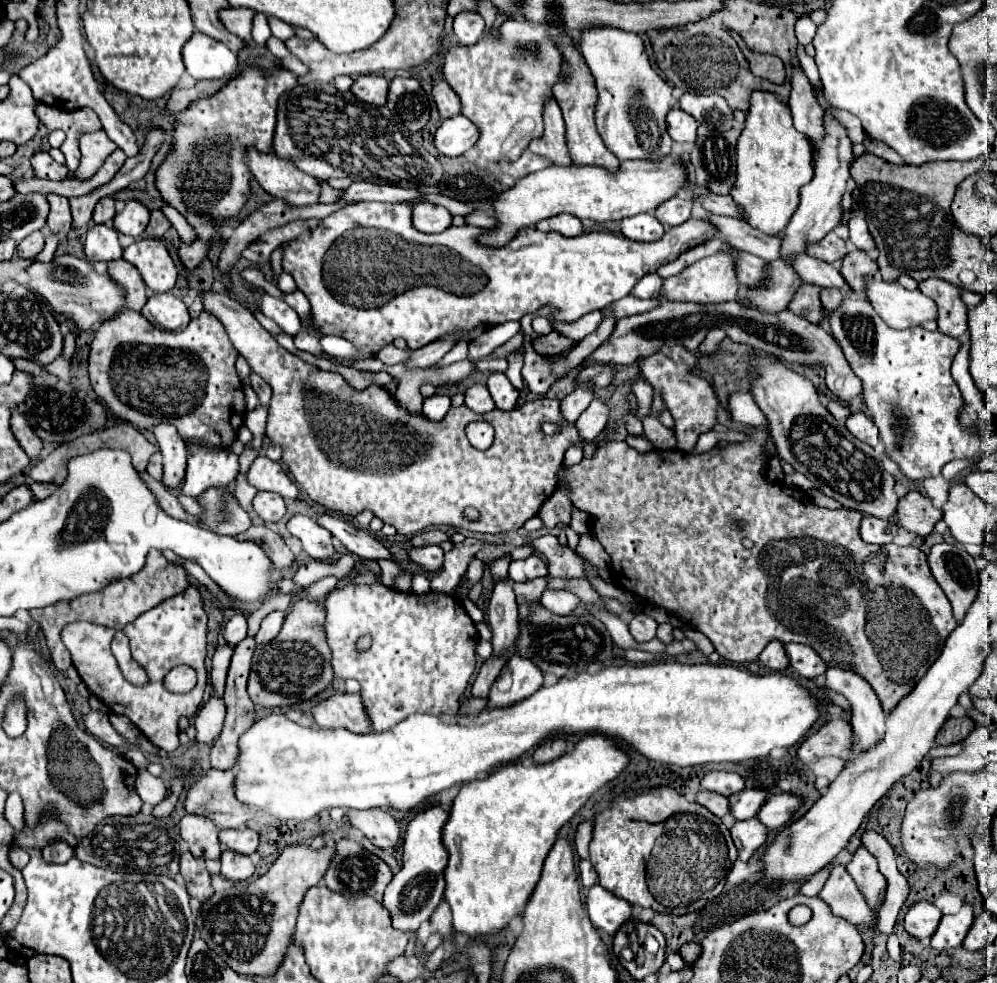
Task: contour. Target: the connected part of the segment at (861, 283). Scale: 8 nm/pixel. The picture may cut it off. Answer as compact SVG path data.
M851 250L845 258L843 258L843 266L841 266L841 274L845 276L847 284L853 288L855 294L865 292L867 286L867 278L875 276L879 272L877 262L871 260L865 252L861 250Z

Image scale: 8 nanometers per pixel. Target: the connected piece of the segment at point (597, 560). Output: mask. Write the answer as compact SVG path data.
M583 534L581 540L579 540L577 550L579 550L579 554L583 554L591 564L595 564L601 570L611 564L609 554L605 552L605 548L601 546L601 542L593 534Z

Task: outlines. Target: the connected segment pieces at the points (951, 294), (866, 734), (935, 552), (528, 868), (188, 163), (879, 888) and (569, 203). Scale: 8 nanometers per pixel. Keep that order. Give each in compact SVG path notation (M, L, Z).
M927 278L927 280L919 282L919 290L925 296L933 298L939 308L939 316L937 316L939 332L953 336L953 338L967 334L969 308L961 300L961 292L963 292L961 288L957 288L955 284L949 284L941 278Z
M829 668L825 672L827 688L841 692L853 708L853 732L859 752L867 752L871 746L883 740L885 736L885 714L881 710L879 698L855 672L843 668Z
M935 544L927 554L933 578L947 594L953 612L961 618L979 592L979 568L975 558L961 544Z
M585 736L583 740L579 740L579 742L575 744L575 748L573 748L571 754L565 754L565 740L549 740L549 742L541 744L541 746L533 752L533 760L535 760L537 764L529 764L529 766L523 766L521 762L509 764L507 768L499 768L497 772L493 772L493 774L491 774L489 778L485 778L485 780L469 782L469 784L465 784L465 786L459 790L457 798L453 800L451 814L449 814L449 818L447 818L445 826L443 826L443 844L445 844L447 852L449 852L449 862L447 862L447 868L445 868L445 882L447 882L447 886L445 886L445 896L443 896L443 898L445 898L445 902L451 906L451 912L453 912L453 930L459 932L459 934L467 934L467 936L473 936L473 938L475 938L475 936L491 936L491 934L497 934L497 932L501 932L503 928L507 928L507 924L509 924L515 916L521 914L521 910L523 910L525 904L529 902L529 898L531 898L531 894L533 894L533 890L535 890L535 886L537 886L537 882L539 882L539 878L541 878L543 862L545 862L547 852L551 850L551 846L553 846L553 842L555 842L555 838L557 838L559 828L561 828L567 820L571 820L571 816L587 802L587 798L589 798L595 790L599 790L605 782L613 780L613 778L627 766L627 762L629 762L627 754L625 754L623 750L619 750L613 740L609 740L609 738L605 738L605 736Z
M247 66L241 76L231 78L227 84L223 84L213 96L209 98L199 98L191 102L185 110L179 112L177 116L177 126L173 130L173 144L161 166L155 170L155 186L161 194L161 198L173 206L185 220L195 228L197 238L191 244L185 244L181 240L179 246L179 258L181 264L187 272L197 270L203 260L209 254L209 248L213 242L219 238L217 234L217 222L229 222L247 204L251 196L251 172L245 162L245 152L247 148L257 148L259 152L273 152L273 134L275 134L275 124L277 124L277 100L281 98L283 92L293 90L297 82L297 74L285 68L275 68L273 72L263 72L257 66Z
M863 844L855 850L851 862L847 864L847 872L853 876L853 880L857 882L869 904L873 904L873 908L883 904L881 892L885 890L887 882L877 868L877 858Z
M667 156L661 162L625 160L621 162L617 174L609 174L603 168L593 166L549 166L541 172L519 178L511 190L505 190L497 196L497 200L493 202L497 226L477 236L477 242L489 248L501 248L511 242L519 234L519 230L535 226L539 220L553 218L563 212L579 220L595 220L597 224L623 220L627 216L657 208L661 202L675 196L685 180L685 168L681 168L681 162L675 156Z

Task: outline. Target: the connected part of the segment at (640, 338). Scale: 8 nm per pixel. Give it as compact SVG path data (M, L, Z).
M739 302L719 306L713 304L705 308L701 308L699 304L661 304L661 308L655 308L653 312L619 318L613 328L613 334L589 358L601 364L633 364L641 356L653 356L655 352L661 350L661 346L679 344L687 350L697 350L699 344L705 340L707 332L713 330L715 326L723 328L731 340L747 344L757 350L765 350L787 362L825 366L827 388L843 402L851 402L853 398L861 398L863 394L861 380L857 380L855 372L849 368L849 362L845 360L839 344L821 326L811 324L809 320L793 314L791 310L785 310L781 314L763 314L757 310L749 310Z

